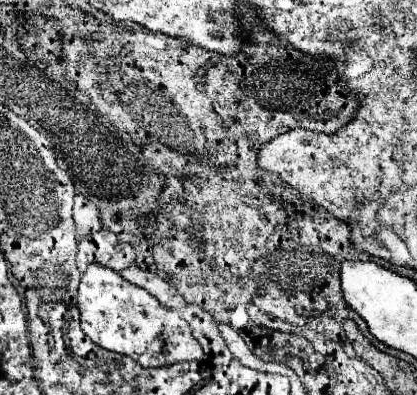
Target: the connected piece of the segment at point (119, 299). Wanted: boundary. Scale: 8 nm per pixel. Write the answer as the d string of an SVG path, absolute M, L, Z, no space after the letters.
M93 263L83 273L77 307L81 313L81 329L93 343L107 351L129 355L143 367L165 367L203 357L201 345L191 335L191 327L179 317L179 313L161 307L161 303L145 289L125 283L119 273L103 265Z

